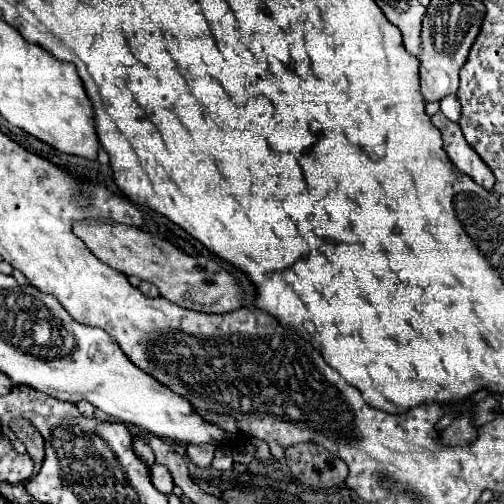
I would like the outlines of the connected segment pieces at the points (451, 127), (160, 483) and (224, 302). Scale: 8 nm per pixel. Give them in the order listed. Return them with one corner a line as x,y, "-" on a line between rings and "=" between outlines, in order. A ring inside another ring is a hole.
436,113
432,117
432,123
442,133
444,151
448,153
450,161
454,163
454,167
460,173
468,175
474,183
478,183
484,189
492,191
492,187
494,187
494,175
490,171
490,167
482,161
482,157
466,143
460,125
448,121
442,113
=
152,465
150,467
150,473
152,473
152,483
158,491
162,493
172,493
174,489
174,483
172,483
172,477
168,473
168,469
164,469
162,465
=
76,221
74,235
80,237
100,261
124,275
136,275
142,281
154,283
164,299
180,307
202,313
230,313
242,307
240,285
216,261
190,257
166,241
156,245
144,229
114,221

